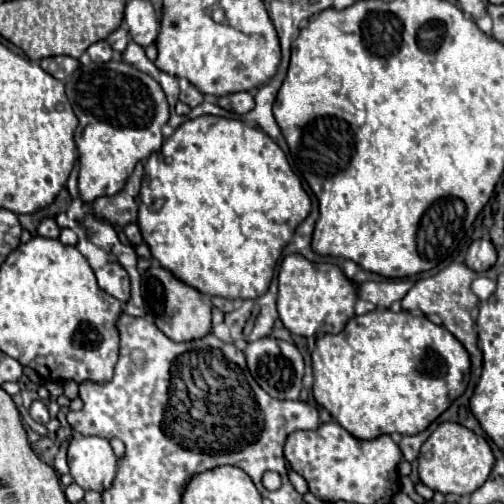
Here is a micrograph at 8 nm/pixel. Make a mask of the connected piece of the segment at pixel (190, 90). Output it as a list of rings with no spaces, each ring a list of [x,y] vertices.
[[[180,79],[180,101],[182,103],[186,103],[186,105],[190,105],[190,107],[196,107],[196,105],[200,105],[202,101],[204,101],[204,95],[190,83],[190,81],[186,81],[186,79]]]

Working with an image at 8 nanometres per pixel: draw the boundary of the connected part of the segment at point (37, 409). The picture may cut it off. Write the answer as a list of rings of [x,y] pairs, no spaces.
[[[32,401],[30,405],[30,417],[38,423],[48,423],[50,421],[50,415],[48,415],[48,407],[42,403],[42,401]]]

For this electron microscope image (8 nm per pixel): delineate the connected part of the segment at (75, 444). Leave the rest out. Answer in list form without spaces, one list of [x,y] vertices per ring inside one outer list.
[[[76,435],[68,447],[70,475],[84,491],[106,491],[116,477],[116,465],[108,439]]]

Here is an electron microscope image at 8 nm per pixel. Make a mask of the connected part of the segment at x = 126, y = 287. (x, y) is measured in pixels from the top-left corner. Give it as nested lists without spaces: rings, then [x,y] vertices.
[[[106,263],[96,271],[96,279],[102,291],[126,303],[130,299],[130,277],[120,263]]]

